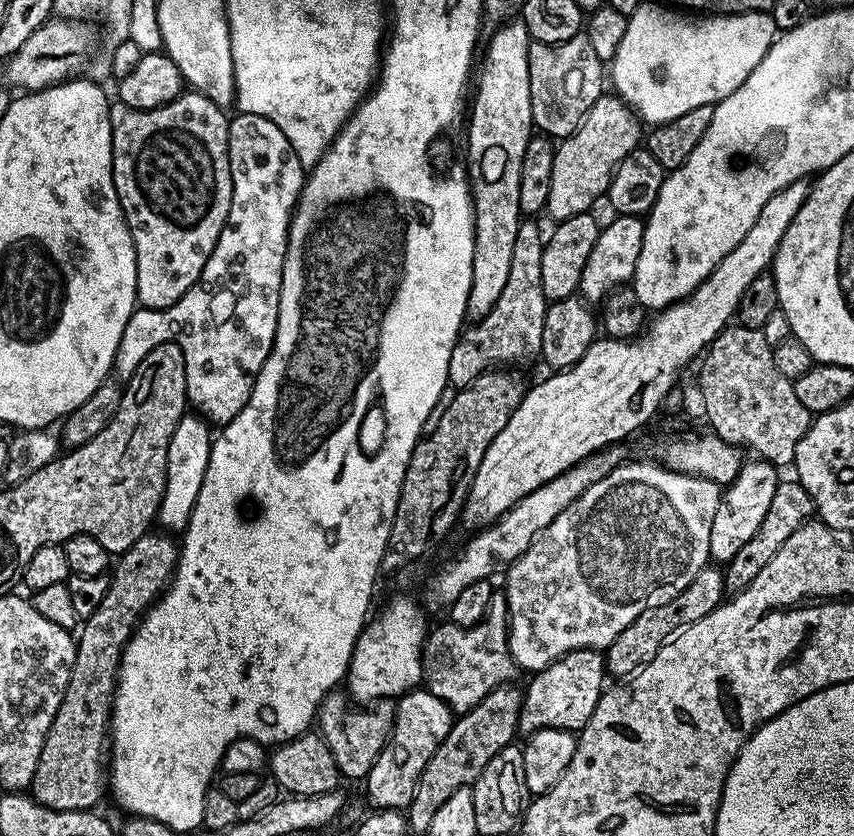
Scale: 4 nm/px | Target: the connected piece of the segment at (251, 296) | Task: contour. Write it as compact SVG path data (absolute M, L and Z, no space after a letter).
M240 112L236 114L236 117L234 115L231 117L228 126L228 161L230 162L230 178L232 179L232 201L230 202L228 224L222 230L222 234L218 238L218 242L214 246L214 250L210 254L210 258L206 262L198 282L194 282L194 286L190 286L190 290L186 290L186 294L182 294L182 298L178 298L178 302L174 302L169 308L133 311L132 316L126 322L126 330L122 330L122 338L116 351L116 363L114 365L115 375L120 375L121 378L119 377L119 379L126 382L134 374L138 362L142 362L142 358L146 358L146 354L150 354L150 350L154 346L175 342L184 355L188 403L203 419L216 426L229 424L244 409L252 393L256 376L262 370L268 355L272 353L272 343L276 337L276 327L278 326L278 302L280 301L280 291L282 290L282 266L286 258L288 227L292 221L292 210L300 200L300 191L304 188L304 181L306 179L306 169L300 165L298 154L294 154L286 134L282 134L282 130L278 130L278 126L274 126L274 122L270 122L258 114Z

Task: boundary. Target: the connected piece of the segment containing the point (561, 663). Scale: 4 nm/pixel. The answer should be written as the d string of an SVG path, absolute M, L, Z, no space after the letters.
M580 648L558 658L529 680L532 681L528 689L523 689L520 701L519 731L531 734L543 728L561 728L576 732L588 725L590 714L594 714L594 706L598 706L605 691L606 656L603 651L594 648Z

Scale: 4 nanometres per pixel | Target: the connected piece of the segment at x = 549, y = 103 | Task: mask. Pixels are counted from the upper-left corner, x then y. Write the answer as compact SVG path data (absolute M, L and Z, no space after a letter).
M578 34L557 44L529 43L528 61L533 125L549 138L572 136L586 118L590 106L605 95L605 61L594 54L587 34Z

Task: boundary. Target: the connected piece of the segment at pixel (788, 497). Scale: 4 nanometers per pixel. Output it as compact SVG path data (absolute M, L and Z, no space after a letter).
M795 478L781 479L777 483L774 499L770 502L770 507L766 509L766 514L763 516L758 530L741 546L738 554L734 554L734 558L730 558L723 565L725 593L744 592L746 586L750 586L750 582L754 582L754 578L758 578L758 574L762 574L762 570L774 559L774 554L778 554L778 550L782 550L782 542L786 542L786 538L790 538L790 534L794 534L794 530L809 523L813 516L812 499L799 480Z

